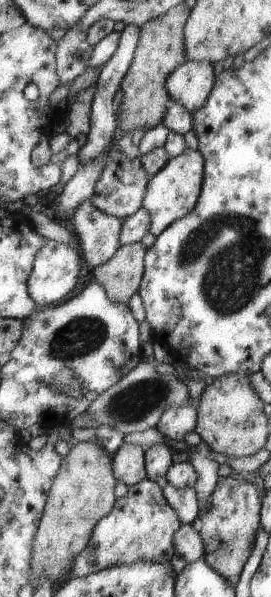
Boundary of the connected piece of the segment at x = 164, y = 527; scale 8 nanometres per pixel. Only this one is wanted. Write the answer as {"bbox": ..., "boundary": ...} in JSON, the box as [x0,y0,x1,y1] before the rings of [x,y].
{"bbox":[71,478,183,577],"boundary":[[[147,478],[128,487],[114,509],[94,528],[85,551],[76,556],[71,576],[86,577],[117,565],[138,560],[167,564],[176,554],[174,534],[183,526],[178,512],[167,502],[164,488]]]}

